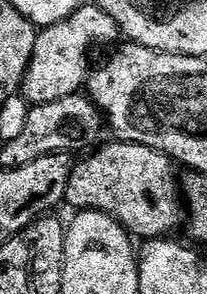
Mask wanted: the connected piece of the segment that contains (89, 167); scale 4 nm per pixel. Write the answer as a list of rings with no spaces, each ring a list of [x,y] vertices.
[[[120,140],[106,141],[98,145],[82,162],[78,161],[73,167],[71,176],[67,180],[65,202],[73,205],[74,211],[98,210],[116,218],[119,225],[137,240],[161,240],[177,225],[183,222],[183,198],[179,193],[179,182],[173,179],[174,163],[167,155],[155,148],[140,146],[134,142]]]

